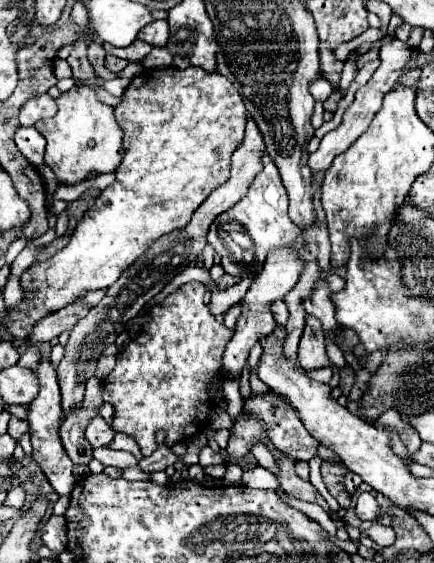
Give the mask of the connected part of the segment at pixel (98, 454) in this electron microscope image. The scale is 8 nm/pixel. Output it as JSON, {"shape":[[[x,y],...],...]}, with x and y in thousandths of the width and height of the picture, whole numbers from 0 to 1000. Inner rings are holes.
{"shape":[[[251,794],[214,798],[214,812],[224,819],[233,819],[237,826],[260,826],[260,829],[274,829],[274,833],[316,826],[316,815],[306,815],[306,808],[293,808],[293,801],[265,801],[265,798],[251,798]]]}

